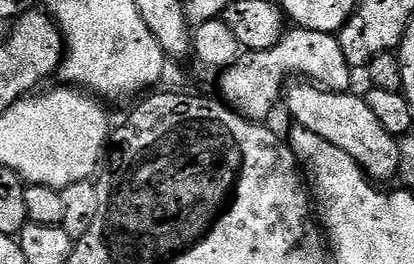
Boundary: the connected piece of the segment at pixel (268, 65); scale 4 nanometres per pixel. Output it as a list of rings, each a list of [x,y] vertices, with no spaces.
[[[292,29],[285,34],[274,50],[249,54],[233,63],[221,75],[224,76],[220,79],[219,94],[223,102],[245,115],[247,119],[264,121],[275,109],[276,102],[279,99],[281,102],[282,92],[291,75],[300,75],[296,77],[303,77],[329,91],[347,92],[351,88],[348,86],[352,83],[354,69],[346,61],[346,53],[342,53],[342,45],[336,35]]]

